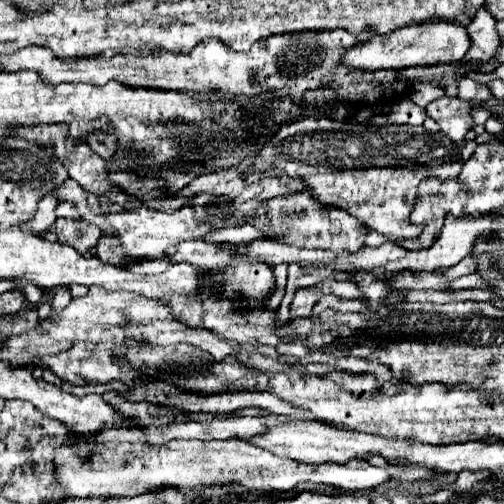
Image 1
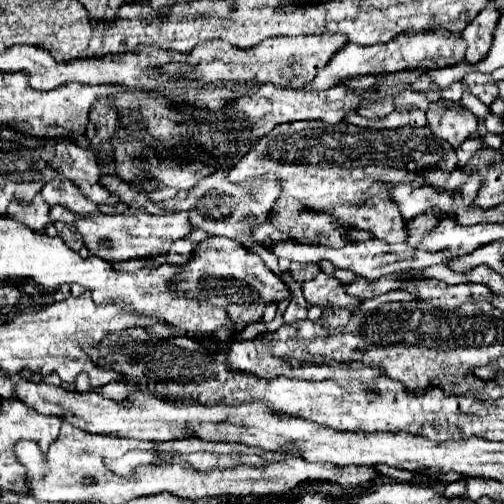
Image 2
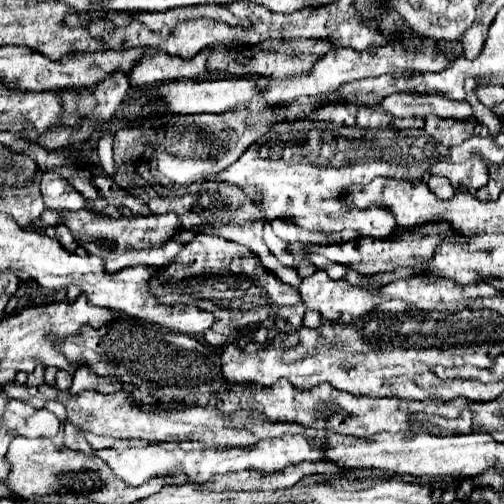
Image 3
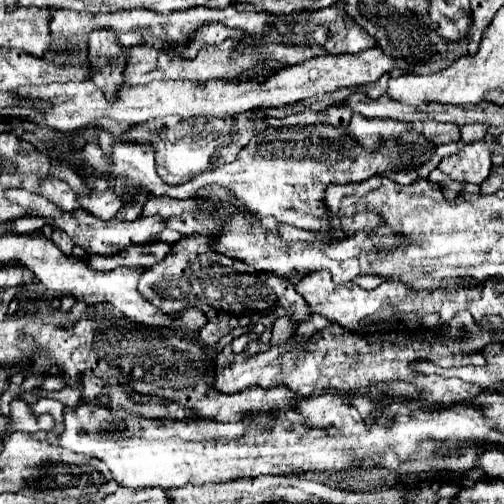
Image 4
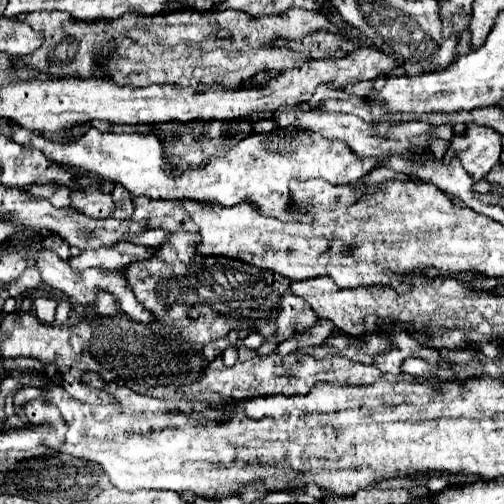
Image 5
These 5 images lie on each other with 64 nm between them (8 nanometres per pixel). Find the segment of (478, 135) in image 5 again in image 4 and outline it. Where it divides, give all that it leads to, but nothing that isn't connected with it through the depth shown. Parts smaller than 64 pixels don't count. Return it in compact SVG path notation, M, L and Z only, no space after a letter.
M486 138L464 144L458 154L442 158L438 166L452 180L482 184L492 168L492 150Z

